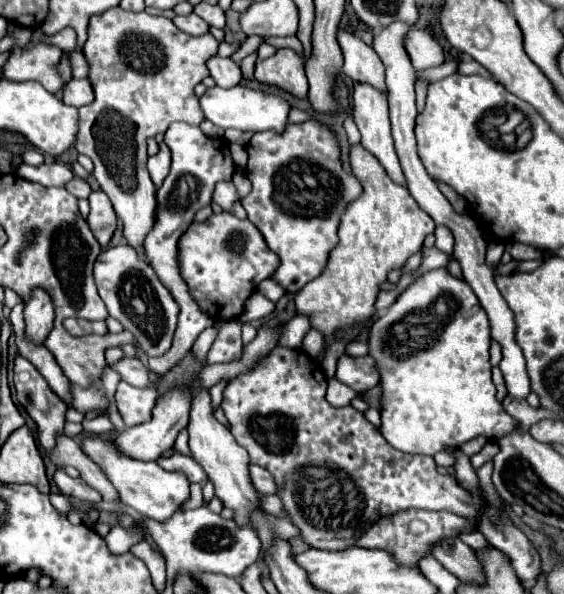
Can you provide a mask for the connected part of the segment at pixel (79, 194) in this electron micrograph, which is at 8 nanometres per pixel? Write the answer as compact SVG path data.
M74 176L72 180L70 180L70 184L66 184L64 186L70 194L74 194L76 198L88 198L90 196L90 186L88 186L88 182L86 180L82 180L82 178L78 178L78 176Z

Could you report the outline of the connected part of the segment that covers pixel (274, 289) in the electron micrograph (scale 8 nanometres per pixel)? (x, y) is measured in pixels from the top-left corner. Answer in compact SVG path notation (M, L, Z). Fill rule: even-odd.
M264 280L264 282L258 286L258 292L264 294L266 298L270 298L272 302L278 302L278 300L286 294L286 290L284 290L276 280Z

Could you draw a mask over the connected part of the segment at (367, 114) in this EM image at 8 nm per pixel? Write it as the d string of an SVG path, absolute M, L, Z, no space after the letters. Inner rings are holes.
M352 84L352 100L354 100L354 122L362 134L362 146L372 152L380 164L386 168L388 176L406 186L406 178L402 174L402 168L400 168L400 162L398 162L398 156L396 156L396 150L394 150L394 140L392 140L392 134L390 134L390 120L388 120L388 102L386 102L386 94L382 90L376 90L374 86L370 84Z

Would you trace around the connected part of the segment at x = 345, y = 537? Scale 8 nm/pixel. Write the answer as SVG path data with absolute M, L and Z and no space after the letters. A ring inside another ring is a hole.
M278 346L268 358L264 358L256 368L254 372L250 374L244 374L244 376L238 376L234 380L228 382L228 386L224 388L224 398L222 398L222 410L228 418L228 422L232 424L232 436L236 438L236 442L246 448L246 452L250 454L250 464L258 464L258 466L264 466L268 472L272 472L272 476L276 478L276 484L278 484L278 496L282 498L288 514L290 514L290 520L300 528L302 532L302 538L314 546L314 548L322 548L322 550L344 550L344 548L350 548L356 544L356 540L362 536L364 530L368 530L378 518L382 516L388 516L388 514L394 514L398 510L408 510L408 508L422 508L422 510L446 510L446 512L452 512L452 514L458 514L462 518L466 518L476 530L478 530L478 522L480 518L488 512L488 510L496 510L500 514L506 512L506 506L504 502L500 500L498 492L494 492L494 484L490 480L492 476L492 460L488 460L484 466L478 468L478 490L476 492L470 492L466 488L462 488L458 484L458 480L454 476L446 476L446 474L440 474L436 470L436 462L434 458L430 456L414 456L414 454L406 454L406 452L400 452L396 448L392 448L386 438L382 436L382 432L374 426L370 426L370 422L364 418L362 412L354 410L352 406L344 406L344 408L334 408L328 404L326 400L326 376L322 372L322 366L310 358L306 352L302 350L292 350L292 348L282 348Z

